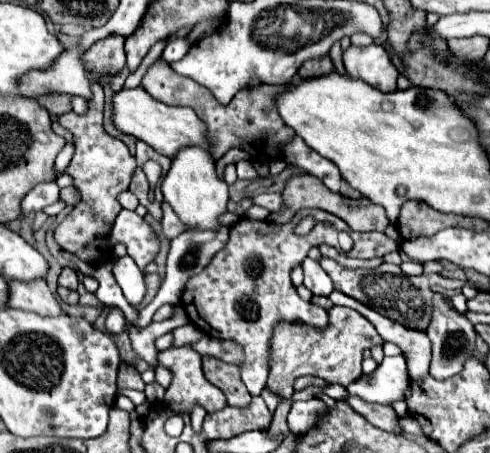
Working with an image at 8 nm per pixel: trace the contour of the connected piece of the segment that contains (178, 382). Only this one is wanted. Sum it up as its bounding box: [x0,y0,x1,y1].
[158,345,227,413]

